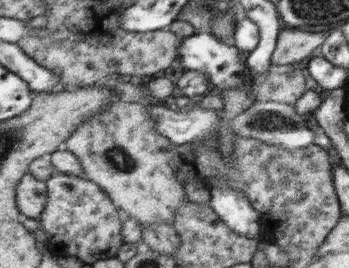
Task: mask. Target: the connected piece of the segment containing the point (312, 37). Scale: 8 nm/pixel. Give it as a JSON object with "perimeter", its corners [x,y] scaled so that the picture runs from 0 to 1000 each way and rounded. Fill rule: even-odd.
{"perimeter":[[[811,101],[799,131],[777,235],[785,243],[851,239],[897,205],[946,119],[865,119],[851,108]]]}

